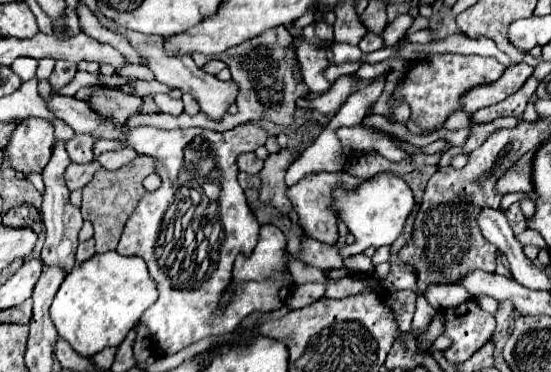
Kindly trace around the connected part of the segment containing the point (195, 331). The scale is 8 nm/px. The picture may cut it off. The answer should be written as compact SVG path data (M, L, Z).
M50 95L46 105L76 133L88 133L96 139L118 139L138 155L156 159L156 173L160 175L162 185L140 199L122 231L116 251L120 255L142 257L158 287L160 295L156 303L142 315L142 321L150 327L158 353L170 355L198 339L232 333L246 315L254 311L270 313L284 307L286 295L294 285L288 271L280 281L240 283L240 299L232 299L220 309L220 299L232 285L234 259L240 253L252 253L260 231L260 223L250 211L236 179L236 159L240 153L262 147L266 137L270 137L270 131L254 123L238 125L226 133L208 129L166 131L144 125L128 129L128 125L118 125L110 117L100 117L86 101L76 101L74 97Z

